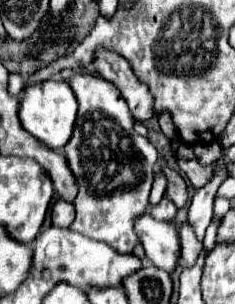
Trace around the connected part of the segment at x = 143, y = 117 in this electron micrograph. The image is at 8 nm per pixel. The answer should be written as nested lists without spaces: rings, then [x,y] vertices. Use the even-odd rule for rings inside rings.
[[[96,53],[94,67],[106,81],[116,85],[116,89],[122,93],[122,97],[128,103],[136,121],[142,123],[156,115],[154,97],[150,95],[148,87],[138,81],[138,77],[134,75],[128,61],[124,61],[116,53]]]

